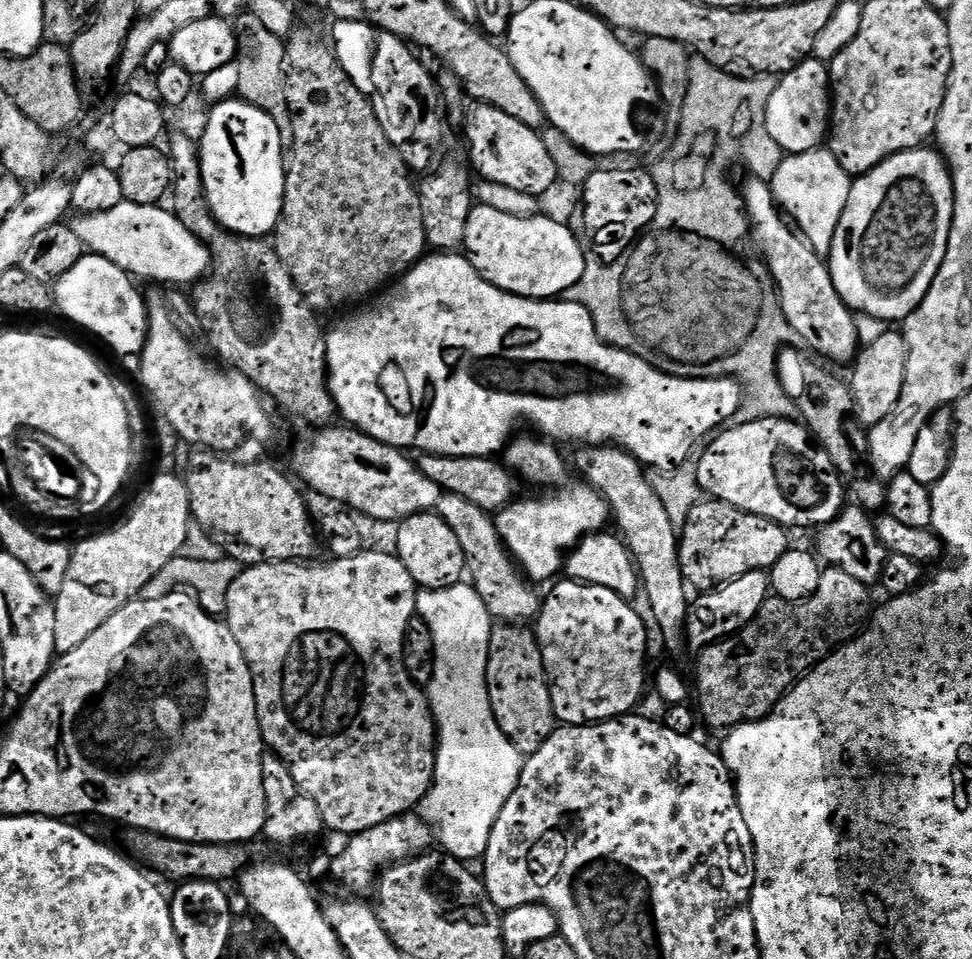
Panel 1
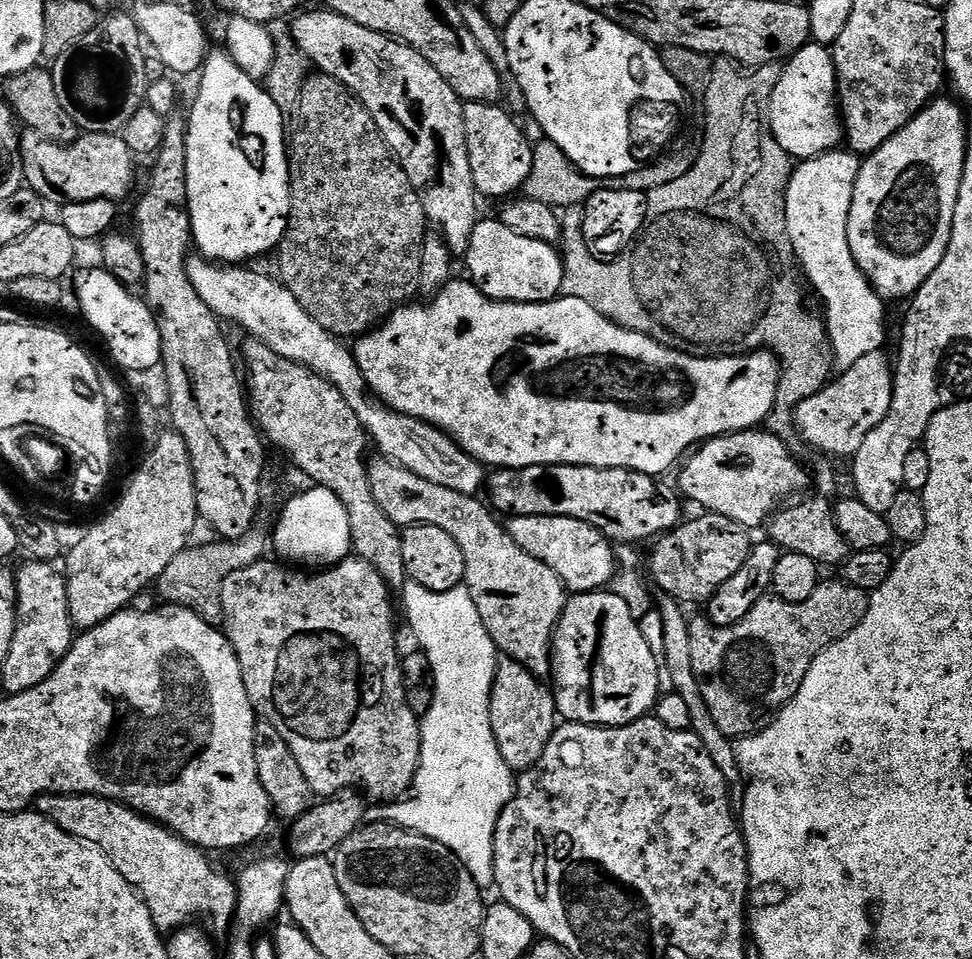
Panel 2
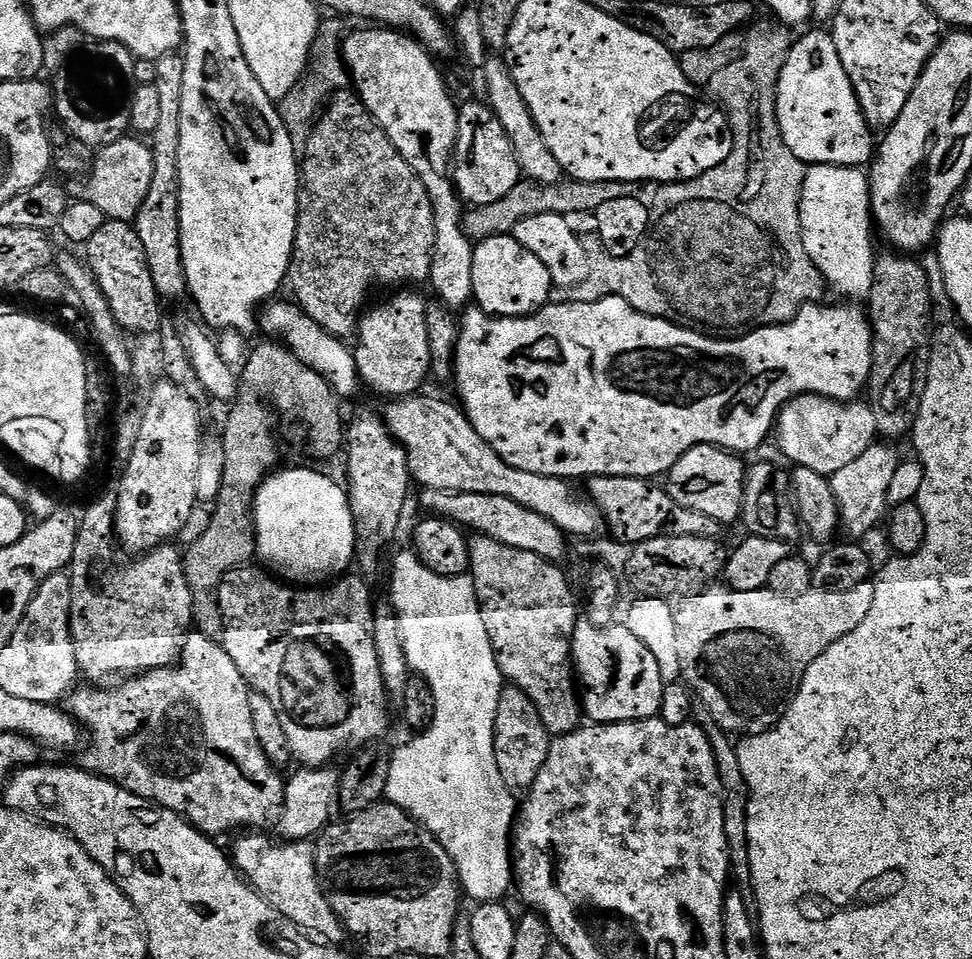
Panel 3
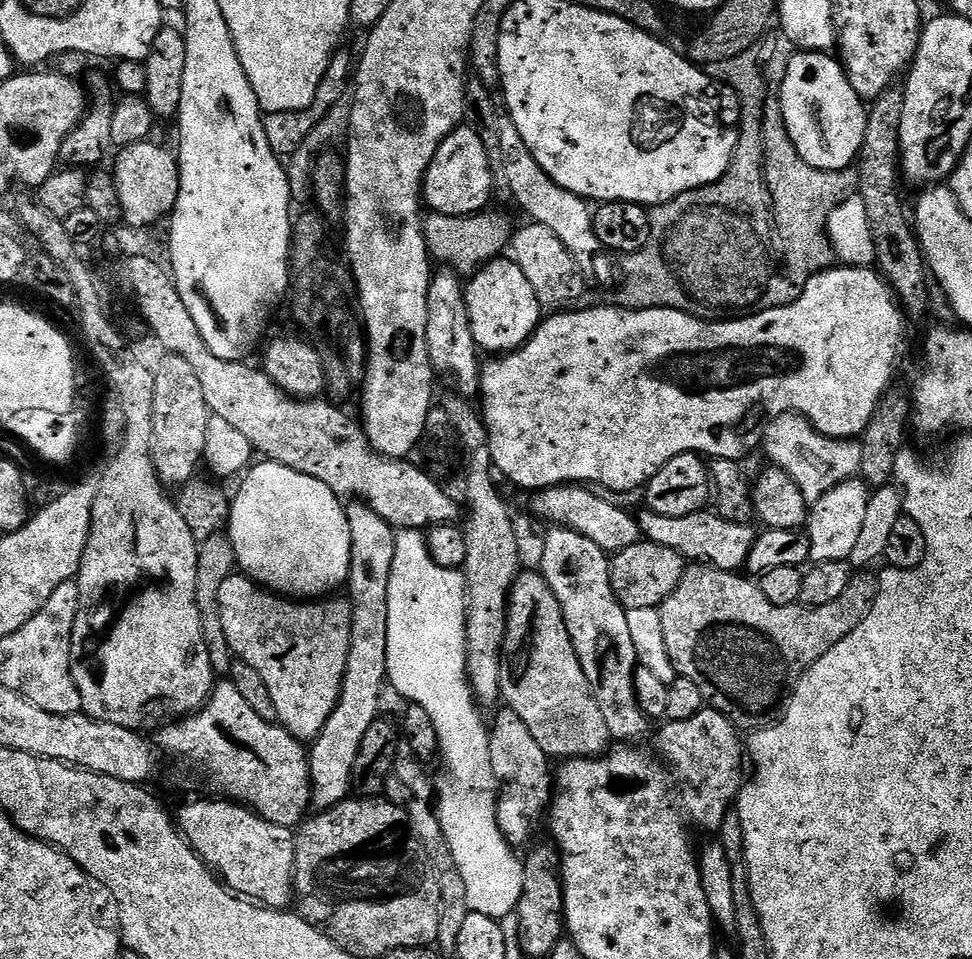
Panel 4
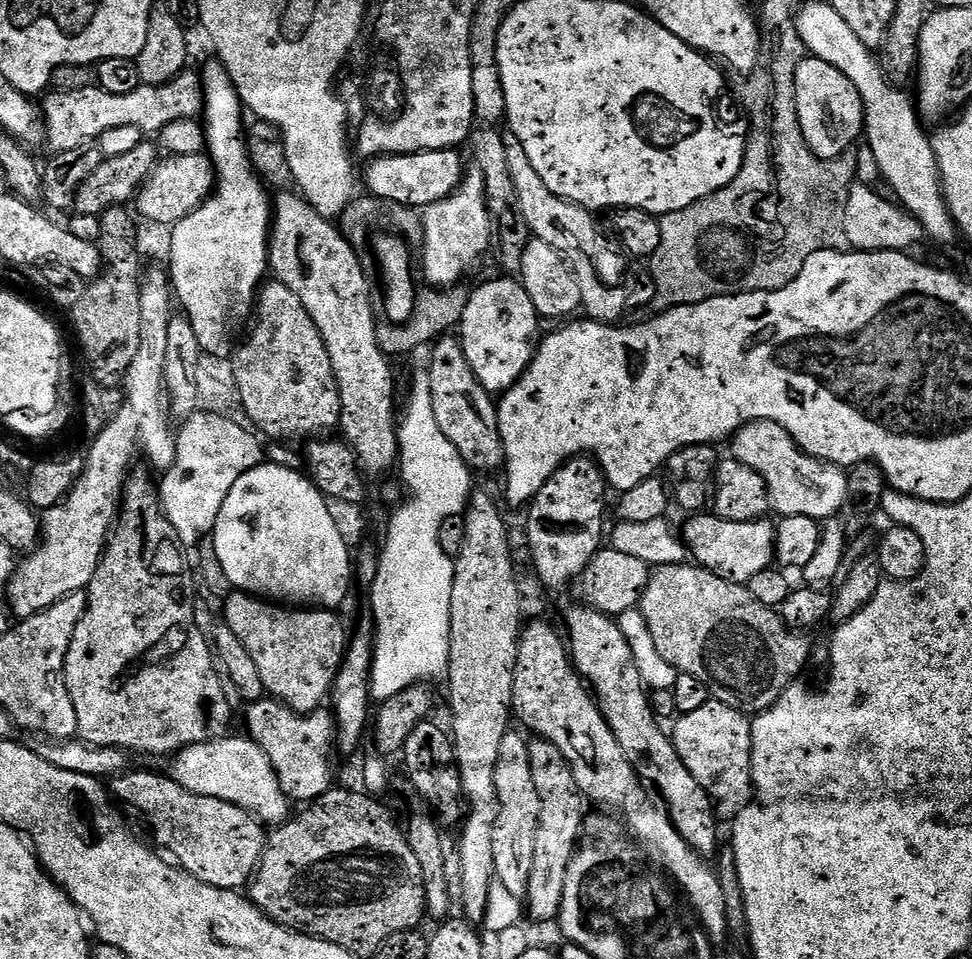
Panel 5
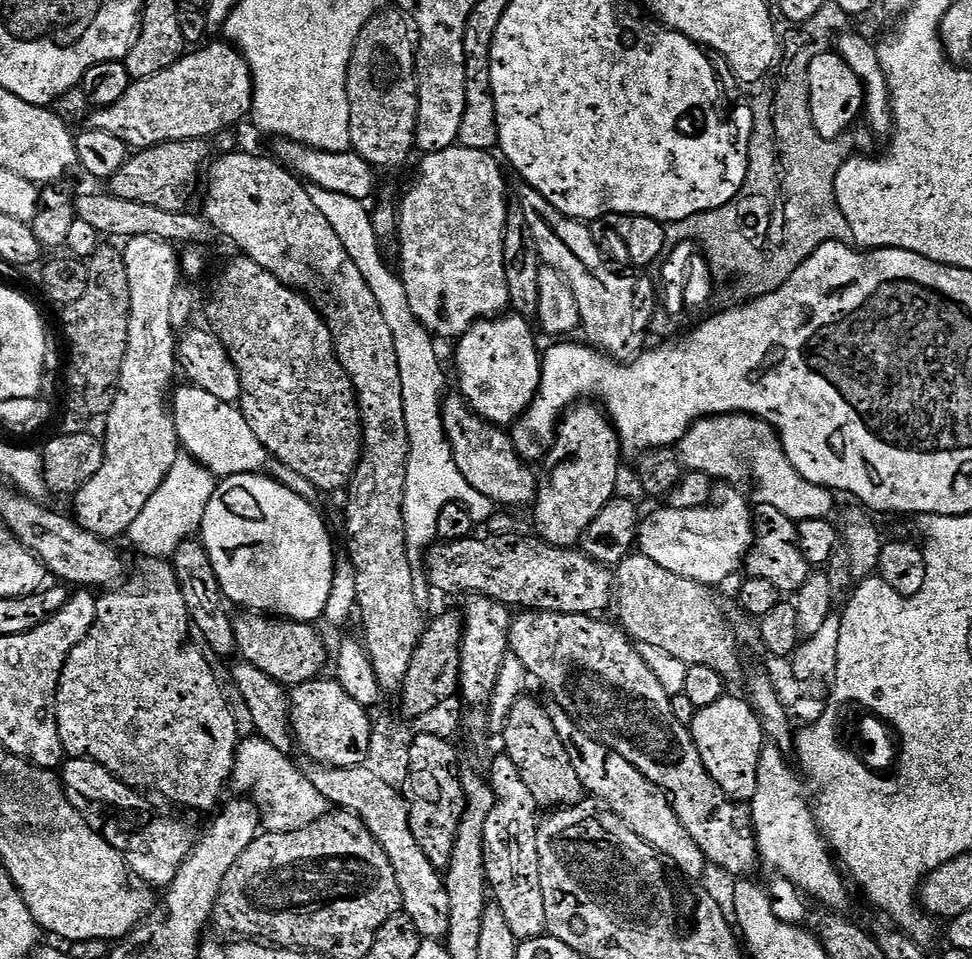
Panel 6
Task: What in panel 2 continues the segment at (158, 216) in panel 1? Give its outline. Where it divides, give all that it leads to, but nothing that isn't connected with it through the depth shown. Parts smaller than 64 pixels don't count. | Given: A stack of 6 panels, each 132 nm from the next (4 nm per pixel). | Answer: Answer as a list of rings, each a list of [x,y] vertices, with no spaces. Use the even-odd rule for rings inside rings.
[[[199,254],[193,255],[188,262],[194,290],[198,290],[198,296],[202,302],[206,302],[206,306],[210,306],[214,315],[229,325],[232,323],[244,327],[251,337],[263,341],[279,356],[298,362],[331,382],[342,398],[346,398],[350,410],[358,414],[358,422],[362,422],[364,431],[383,459],[393,460],[398,466],[410,470],[410,474],[426,478],[426,482],[458,490],[458,494],[476,496],[479,488],[481,491],[485,487],[485,465],[475,460],[453,436],[441,428],[413,416],[394,412],[377,400],[369,393],[368,383],[360,373],[353,349],[349,345],[347,348],[344,345],[347,343],[327,332],[275,275],[263,276],[248,268],[251,267],[225,266]]]

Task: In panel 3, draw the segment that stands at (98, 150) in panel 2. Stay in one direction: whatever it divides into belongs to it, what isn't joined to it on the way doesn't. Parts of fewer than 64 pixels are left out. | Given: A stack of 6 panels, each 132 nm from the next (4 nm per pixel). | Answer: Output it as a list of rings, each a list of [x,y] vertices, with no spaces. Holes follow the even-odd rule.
[[[125,138],[114,142],[110,146],[99,149],[95,153],[92,170],[87,177],[81,179],[73,188],[70,188],[71,195],[76,200],[85,200],[94,206],[98,206],[98,210],[102,210],[102,214],[109,220],[125,220],[135,221],[138,210],[142,210],[142,202],[146,202],[146,194],[150,194],[150,184],[154,182],[154,158],[152,157],[151,147],[147,143],[144,144],[140,138]]]

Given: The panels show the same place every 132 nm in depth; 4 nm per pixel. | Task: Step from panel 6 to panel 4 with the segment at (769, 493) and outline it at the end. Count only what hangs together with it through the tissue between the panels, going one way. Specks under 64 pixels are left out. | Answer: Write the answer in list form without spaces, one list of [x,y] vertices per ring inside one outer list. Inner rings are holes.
[[[784,412],[769,419],[762,441],[762,452],[775,467],[786,470],[810,502],[821,500],[842,482],[853,479],[862,466],[862,446],[855,439],[835,440],[818,432],[809,420],[794,412]]]

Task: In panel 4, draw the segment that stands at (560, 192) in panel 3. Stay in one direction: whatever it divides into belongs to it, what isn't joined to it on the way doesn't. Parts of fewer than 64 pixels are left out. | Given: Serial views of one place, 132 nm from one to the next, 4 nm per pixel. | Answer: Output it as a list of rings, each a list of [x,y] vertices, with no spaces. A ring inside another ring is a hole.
[[[485,210],[474,216],[447,216],[429,211],[423,217],[424,240],[433,261],[447,266],[461,277],[468,278],[485,268],[492,260],[501,259],[512,243],[514,223],[504,212]]]

